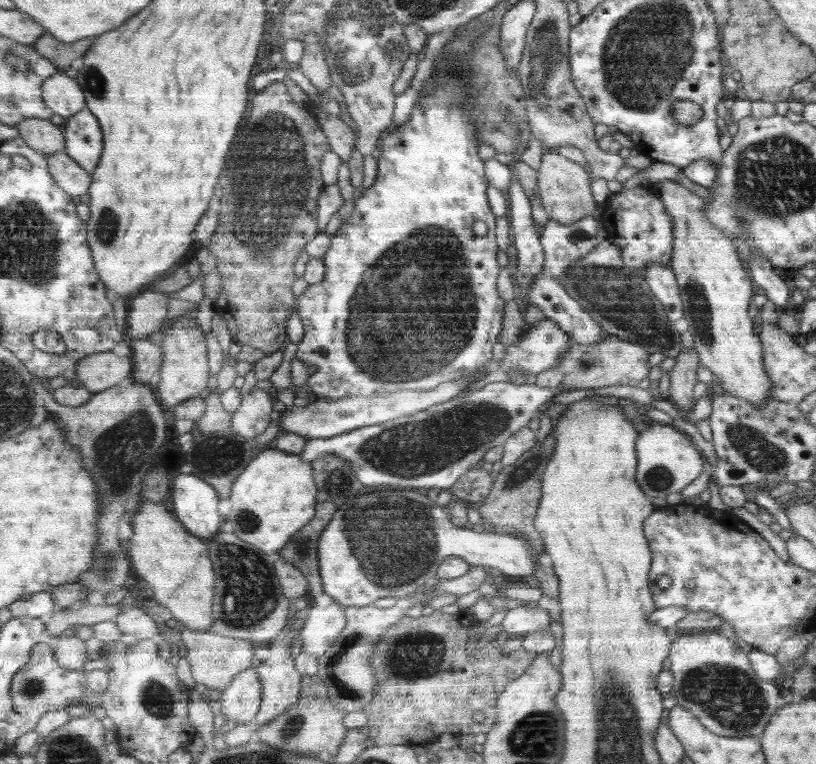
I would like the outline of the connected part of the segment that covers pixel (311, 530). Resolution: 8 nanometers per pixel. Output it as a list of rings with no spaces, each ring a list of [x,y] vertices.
[[[318,502],[315,518],[276,553],[279,558],[285,558],[304,575],[314,598],[324,593],[317,557],[318,541],[336,508],[336,502]]]

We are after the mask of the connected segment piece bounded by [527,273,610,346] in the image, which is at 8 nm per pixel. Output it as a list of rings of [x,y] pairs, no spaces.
[[[538,274],[529,286],[527,294],[529,294],[530,304],[536,304],[544,313],[545,318],[556,321],[556,325],[570,335],[572,343],[594,346],[594,344],[600,344],[602,340],[606,340],[610,336],[595,320],[592,320],[592,317],[583,309],[582,305],[578,304],[565,291],[562,284],[555,279],[548,280],[544,274]]]

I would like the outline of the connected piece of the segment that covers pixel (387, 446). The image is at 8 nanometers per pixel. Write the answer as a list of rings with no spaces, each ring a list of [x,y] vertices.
[[[512,381],[493,382],[478,391],[458,394],[431,408],[388,422],[360,427],[330,438],[313,438],[302,452],[304,462],[335,454],[349,460],[356,479],[366,490],[380,485],[395,488],[448,489],[483,459],[494,446],[507,442],[537,416],[541,404],[548,403],[567,388],[542,388],[535,384],[516,385]]]

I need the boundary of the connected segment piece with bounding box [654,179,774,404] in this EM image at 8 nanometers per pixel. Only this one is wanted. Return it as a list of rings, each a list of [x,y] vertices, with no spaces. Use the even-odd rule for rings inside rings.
[[[668,179],[656,184],[654,191],[659,194],[660,201],[662,201],[664,209],[668,212],[668,215],[672,220],[672,225],[674,225],[675,246],[670,266],[675,274],[676,281],[679,284],[680,296],[684,303],[683,317],[688,320],[688,328],[693,336],[694,349],[696,349],[696,352],[698,353],[700,365],[706,366],[708,370],[712,371],[714,381],[717,380],[721,384],[725,394],[742,397],[754,404],[758,404],[758,402],[770,402],[770,400],[774,398],[769,396],[771,393],[771,380],[767,377],[766,368],[764,368],[764,344],[762,336],[756,336],[756,317],[752,319],[752,308],[756,308],[754,302],[752,302],[752,296],[756,296],[758,286],[755,281],[752,280],[752,273],[749,272],[748,264],[744,264],[744,260],[740,258],[740,252],[736,250],[735,244],[732,244],[732,238],[724,236],[723,232],[720,232],[718,228],[714,228],[712,222],[708,222],[708,218],[706,218],[706,214],[704,214],[706,202],[702,200],[702,197],[700,197],[699,194],[692,193],[690,189],[684,188],[684,185]]]

